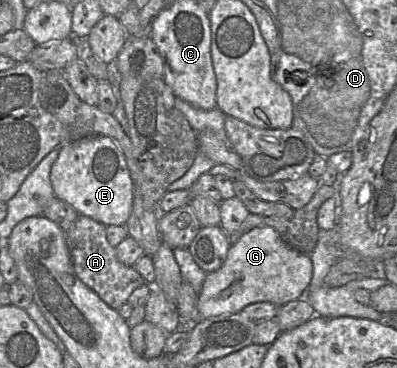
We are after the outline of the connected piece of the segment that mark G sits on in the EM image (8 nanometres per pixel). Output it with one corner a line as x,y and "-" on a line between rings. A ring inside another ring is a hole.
253,228
230,245
227,257
218,270
207,273
198,293
199,320
235,314
258,302
270,302
281,307
305,296
312,273
309,255
285,243
274,228

